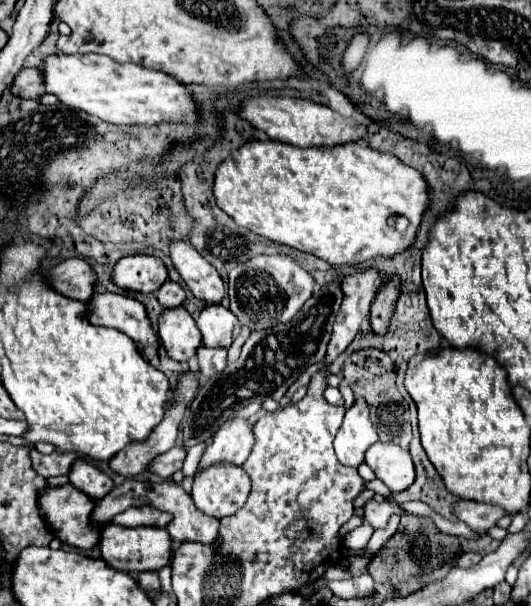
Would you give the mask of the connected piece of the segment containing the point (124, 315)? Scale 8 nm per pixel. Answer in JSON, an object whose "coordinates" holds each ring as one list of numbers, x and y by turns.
{"coordinates":[[93,293,91,301,87,301,85,317,93,325,113,327,129,335,147,361,157,355,159,341,151,329,145,307,139,301,115,293]]}

